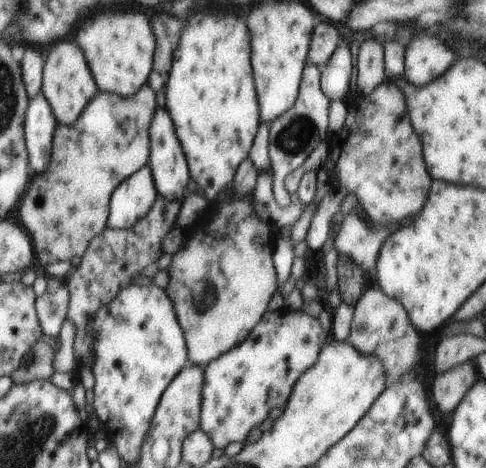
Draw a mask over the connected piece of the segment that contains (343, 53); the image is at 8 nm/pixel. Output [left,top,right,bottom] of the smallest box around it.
[321,43,352,101]

